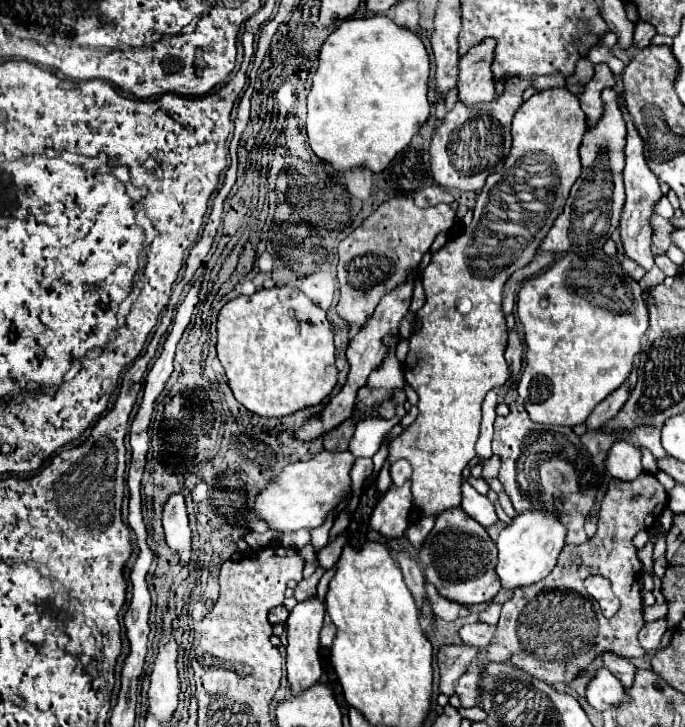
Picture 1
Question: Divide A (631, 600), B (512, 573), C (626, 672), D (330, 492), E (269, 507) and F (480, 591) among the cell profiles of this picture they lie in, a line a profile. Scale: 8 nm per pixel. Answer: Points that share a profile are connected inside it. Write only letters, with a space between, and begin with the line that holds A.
A
B
C
D E
F

